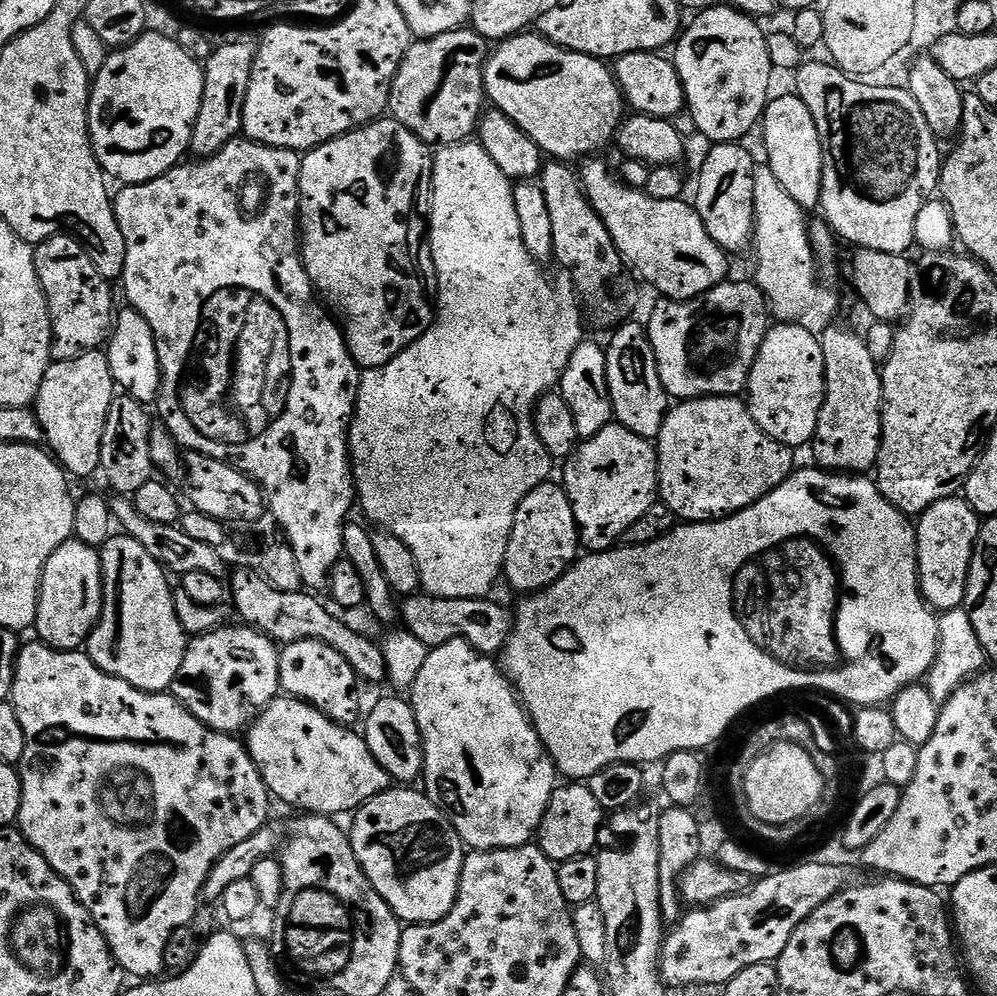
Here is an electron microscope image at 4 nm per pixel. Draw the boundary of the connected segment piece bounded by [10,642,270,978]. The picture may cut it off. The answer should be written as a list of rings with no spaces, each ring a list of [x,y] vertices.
[[[39,642],[33,644],[25,643],[20,649],[20,653],[16,658],[14,666],[14,686],[12,687],[12,695],[10,703],[14,706],[14,714],[18,714],[18,722],[22,722],[22,734],[26,734],[26,750],[22,754],[18,765],[20,773],[20,789],[22,790],[22,798],[20,799],[20,815],[18,817],[18,827],[24,833],[24,837],[40,851],[46,858],[46,862],[50,862],[50,866],[56,873],[67,882],[74,890],[74,894],[82,902],[82,906],[92,916],[92,921],[98,926],[98,930],[106,938],[109,948],[112,949],[112,957],[120,963],[120,967],[124,969],[129,977],[140,976],[136,978],[156,978],[165,971],[164,965],[164,948],[172,934],[180,927],[191,925],[196,919],[196,910],[202,904],[202,893],[204,891],[204,883],[210,874],[210,870],[218,862],[218,858],[222,858],[222,854],[226,854],[226,850],[230,850],[234,846],[238,846],[238,842],[243,842],[246,838],[250,838],[250,834],[254,834],[254,830],[258,830],[263,824],[269,823],[268,816],[268,800],[270,801],[270,793],[268,787],[264,784],[264,780],[257,770],[252,756],[248,753],[247,747],[243,743],[240,744],[235,735],[227,732],[216,732],[213,728],[208,728],[198,718],[194,718],[194,714],[190,714],[190,710],[186,710],[179,704],[175,696],[162,692],[139,692],[134,686],[130,686],[126,682],[122,682],[113,676],[107,676],[103,670],[96,665],[91,656],[83,651],[60,652],[56,648],[49,648],[48,645]]]

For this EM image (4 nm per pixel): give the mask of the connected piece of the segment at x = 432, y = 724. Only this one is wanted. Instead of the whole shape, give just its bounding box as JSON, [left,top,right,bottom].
[410,640,558,852]

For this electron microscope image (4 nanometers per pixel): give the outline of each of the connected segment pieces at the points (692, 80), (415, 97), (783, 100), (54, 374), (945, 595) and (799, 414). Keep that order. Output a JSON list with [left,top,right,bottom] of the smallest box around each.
[[672,4,774,144],[388,26,489,146],[774,94,824,210],[34,351,117,477],[916,495,981,613],[746,322,824,450]]

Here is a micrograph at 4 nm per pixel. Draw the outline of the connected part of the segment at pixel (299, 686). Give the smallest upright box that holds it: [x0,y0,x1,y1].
[280,640,360,725]

